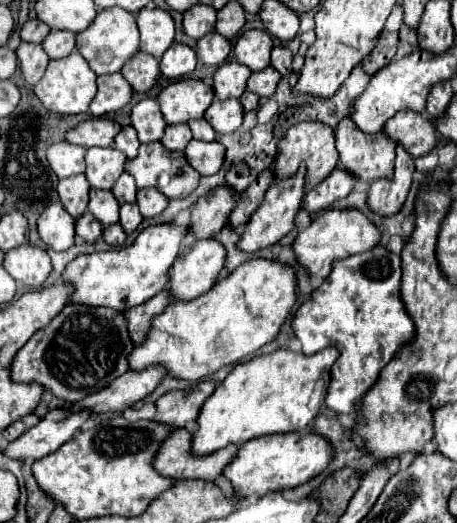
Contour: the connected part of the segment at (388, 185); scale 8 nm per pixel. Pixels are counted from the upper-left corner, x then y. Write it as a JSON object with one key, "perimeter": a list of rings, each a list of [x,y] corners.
{"perimeter":[[[396,149],[396,165],[394,165],[394,177],[392,181],[374,181],[368,191],[368,207],[370,211],[390,217],[396,215],[410,191],[414,177],[414,161],[404,153],[404,149]]]}

